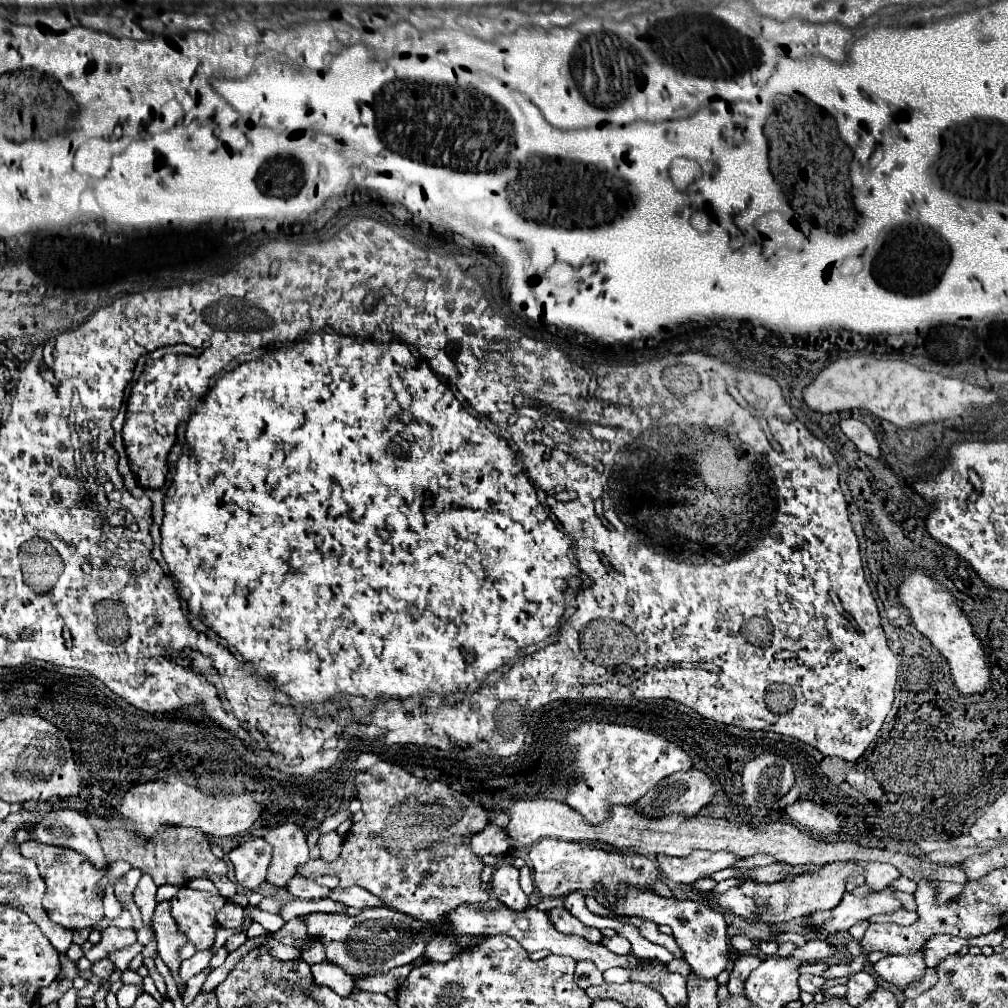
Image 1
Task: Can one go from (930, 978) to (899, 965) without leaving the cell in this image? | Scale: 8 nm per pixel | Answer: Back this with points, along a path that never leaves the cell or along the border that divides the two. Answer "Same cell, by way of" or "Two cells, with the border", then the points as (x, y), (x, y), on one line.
Two cells, with the border (904, 991), (906, 991), (906, 988), (912, 987), (913, 985), (920, 983), (920, 980), (922, 980), (922, 978), (924, 977), (927, 968)

